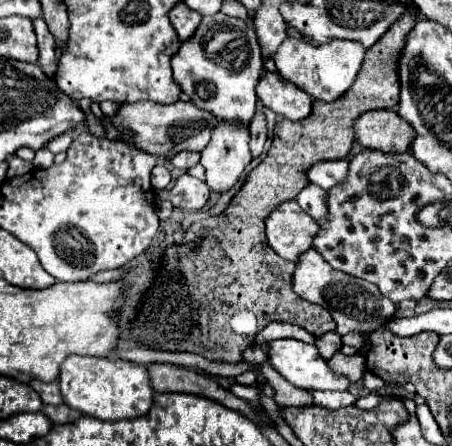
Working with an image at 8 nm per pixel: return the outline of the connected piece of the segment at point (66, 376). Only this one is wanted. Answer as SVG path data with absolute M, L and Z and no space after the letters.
M68 356L60 366L60 390L64 402L88 416L102 420L124 420L148 414L152 406L154 388L144 364L128 362L122 358L88 358Z

